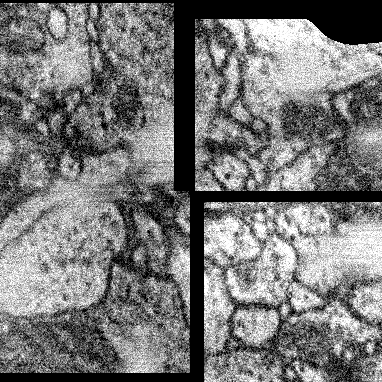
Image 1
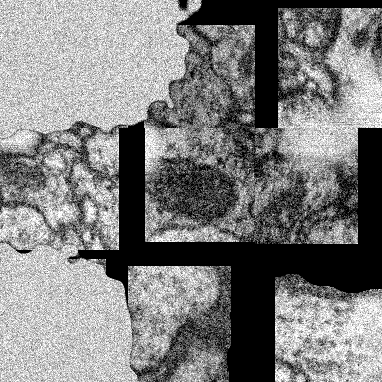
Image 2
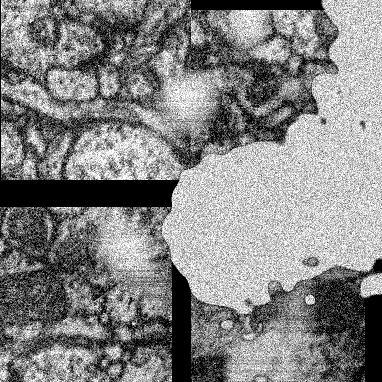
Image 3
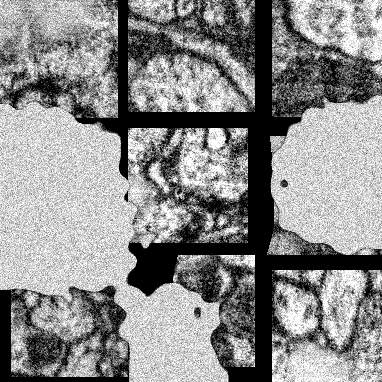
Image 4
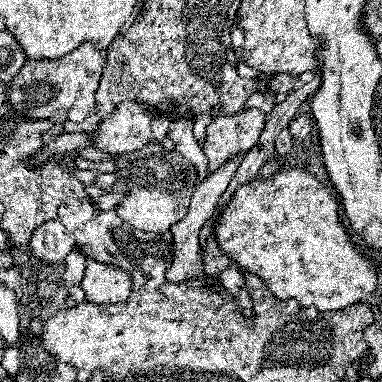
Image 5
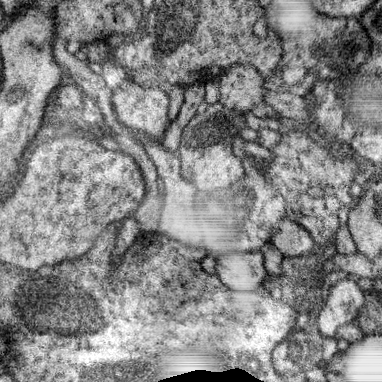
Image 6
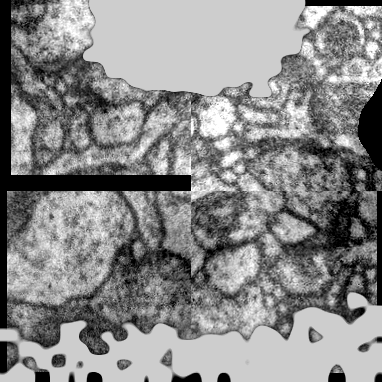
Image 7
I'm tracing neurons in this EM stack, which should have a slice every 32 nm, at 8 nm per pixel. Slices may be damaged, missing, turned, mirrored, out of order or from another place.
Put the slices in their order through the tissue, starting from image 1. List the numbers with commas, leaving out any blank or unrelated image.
1, 4, 3, 7, 2, 6, 5

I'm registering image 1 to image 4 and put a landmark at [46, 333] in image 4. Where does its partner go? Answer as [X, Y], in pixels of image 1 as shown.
[247, 259]

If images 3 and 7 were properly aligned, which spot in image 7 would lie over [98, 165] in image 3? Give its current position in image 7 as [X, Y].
[100, 222]

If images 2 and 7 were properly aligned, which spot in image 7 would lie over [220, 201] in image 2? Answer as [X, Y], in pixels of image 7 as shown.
[51, 331]

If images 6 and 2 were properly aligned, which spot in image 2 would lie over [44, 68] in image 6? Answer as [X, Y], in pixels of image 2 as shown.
[336, 66]

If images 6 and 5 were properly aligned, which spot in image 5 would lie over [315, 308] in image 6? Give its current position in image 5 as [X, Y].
[26, 319]

